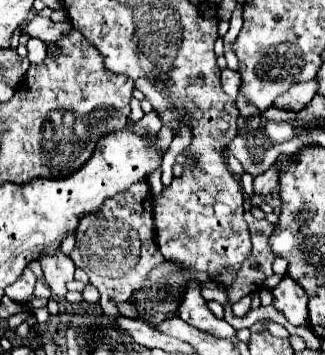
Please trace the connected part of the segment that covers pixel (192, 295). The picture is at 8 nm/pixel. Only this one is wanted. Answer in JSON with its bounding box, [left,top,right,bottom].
[180,288,236,338]

